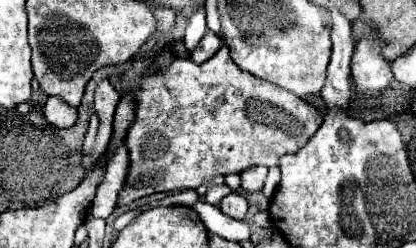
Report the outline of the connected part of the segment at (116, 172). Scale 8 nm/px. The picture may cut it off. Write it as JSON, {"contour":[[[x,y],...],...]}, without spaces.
{"contour":[[[125,141],[113,143],[113,151],[107,159],[105,165],[105,175],[101,185],[97,187],[97,195],[93,201],[93,217],[103,217],[107,219],[113,209],[117,207],[117,199],[121,189],[127,183],[127,173],[129,173],[129,151]]]}

